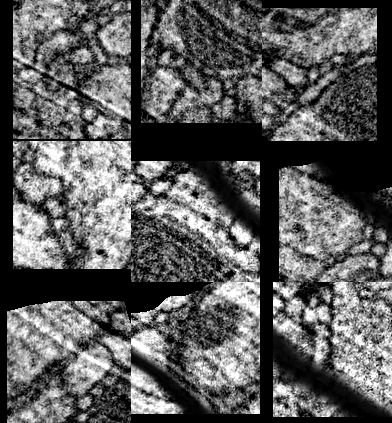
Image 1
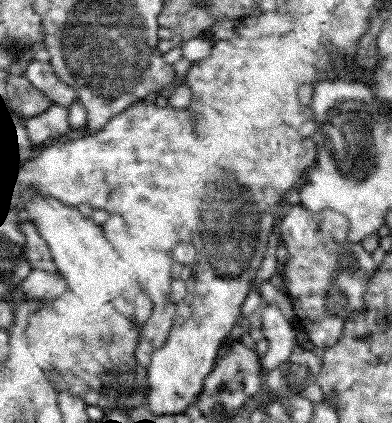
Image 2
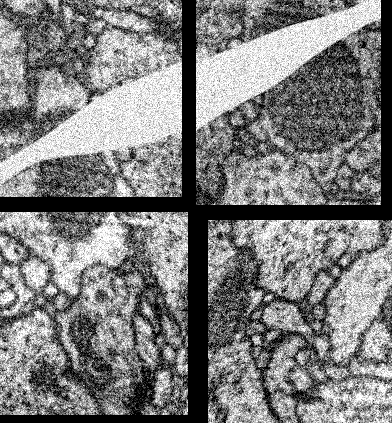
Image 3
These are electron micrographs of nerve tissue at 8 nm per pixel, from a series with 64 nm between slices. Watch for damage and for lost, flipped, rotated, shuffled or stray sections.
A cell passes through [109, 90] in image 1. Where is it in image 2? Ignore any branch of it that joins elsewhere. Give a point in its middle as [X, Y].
[82, 254]

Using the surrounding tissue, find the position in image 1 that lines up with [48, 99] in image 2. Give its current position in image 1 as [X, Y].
[181, 89]

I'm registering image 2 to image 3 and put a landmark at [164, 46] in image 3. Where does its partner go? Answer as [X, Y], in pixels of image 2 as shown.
[233, 51]

